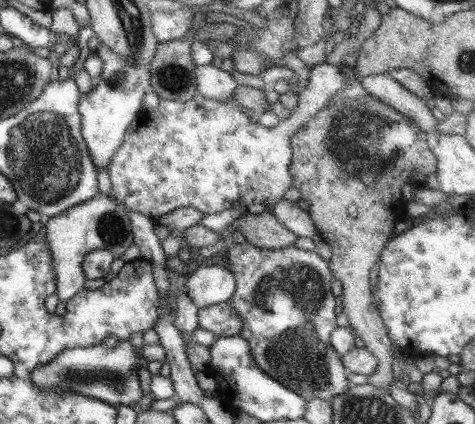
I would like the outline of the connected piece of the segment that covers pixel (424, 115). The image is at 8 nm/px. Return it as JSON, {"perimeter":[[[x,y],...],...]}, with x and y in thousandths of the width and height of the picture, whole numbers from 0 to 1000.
{"perimeter":[[[817,172],[775,177],[760,184],[758,191],[766,212],[779,226],[827,252],[838,267],[861,276],[882,295],[888,309],[897,314],[905,309],[922,311],[918,304],[922,283],[914,276],[905,255],[897,250],[895,233],[878,229],[851,210]]]}

